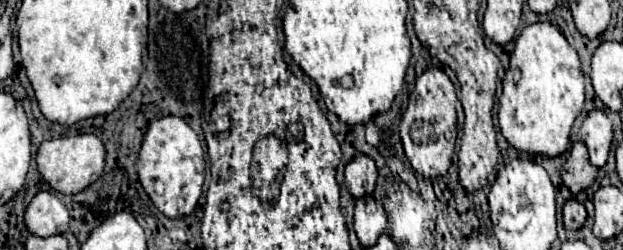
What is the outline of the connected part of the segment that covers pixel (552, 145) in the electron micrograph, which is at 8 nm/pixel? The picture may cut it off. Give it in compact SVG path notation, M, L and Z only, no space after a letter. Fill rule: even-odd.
M551 23L527 25L515 41L511 67L499 99L499 129L509 145L529 155L559 157L569 147L571 127L585 103L583 73L577 51ZM519 69L519 79L513 71Z

